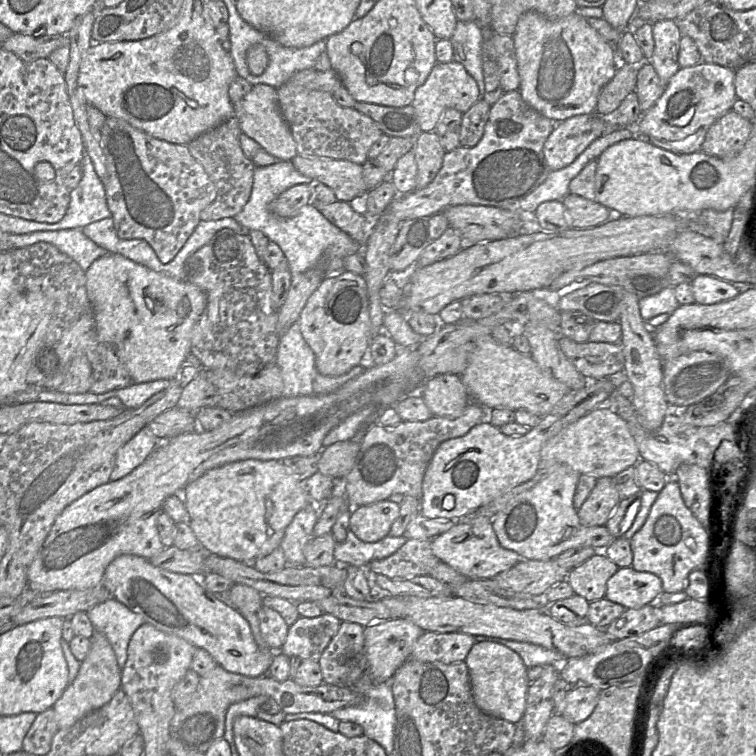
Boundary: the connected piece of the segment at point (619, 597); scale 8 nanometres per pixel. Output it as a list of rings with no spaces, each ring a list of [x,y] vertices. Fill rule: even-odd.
[[[630,566],[619,568],[608,579],[604,598],[625,609],[641,608],[655,603],[662,592],[662,582],[658,576],[636,571]]]

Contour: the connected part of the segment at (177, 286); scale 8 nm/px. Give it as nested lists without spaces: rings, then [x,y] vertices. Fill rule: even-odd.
[[[107,254],[106,256],[98,258],[85,271],[85,277],[87,296],[94,312],[97,337],[99,341],[106,343],[113,348],[119,360],[129,372],[133,382],[139,384],[163,379],[170,381],[177,378],[182,367],[184,366],[186,357],[191,353],[192,331],[206,308],[206,293],[201,288],[188,281],[178,281],[168,275],[155,272],[141,264],[129,260],[120,254]]]

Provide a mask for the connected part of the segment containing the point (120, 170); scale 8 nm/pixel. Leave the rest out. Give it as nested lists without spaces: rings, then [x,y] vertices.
[[[106,117],[100,133],[107,168],[103,185],[117,236],[121,239],[146,241],[159,260],[167,264],[181,250],[201,221],[201,211],[215,200],[215,185],[202,165],[190,154],[187,145],[154,138],[115,117]]]

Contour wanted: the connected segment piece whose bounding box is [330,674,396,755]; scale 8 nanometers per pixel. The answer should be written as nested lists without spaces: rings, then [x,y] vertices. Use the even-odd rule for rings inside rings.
[[[364,674],[358,682],[353,685],[357,693],[362,695],[362,701],[354,706],[335,710],[330,715],[339,721],[354,722],[362,726],[364,735],[371,738],[383,747],[387,755],[393,753],[394,735],[396,726],[396,711],[391,682],[373,684],[369,674]]]

